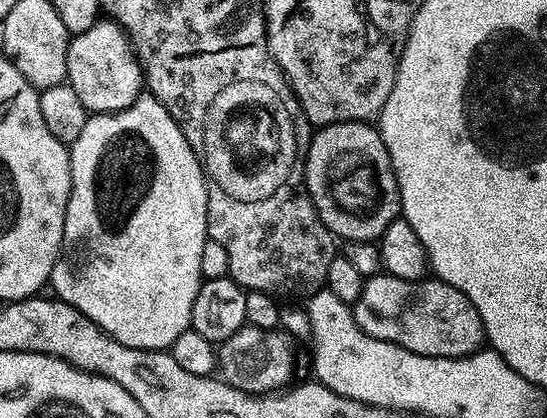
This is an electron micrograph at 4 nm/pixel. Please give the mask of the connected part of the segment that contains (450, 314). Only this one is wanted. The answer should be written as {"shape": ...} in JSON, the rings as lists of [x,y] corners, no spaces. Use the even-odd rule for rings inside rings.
{"shape":[[[386,274],[366,277],[361,298],[353,306],[357,326],[375,339],[396,343],[413,354],[461,358],[484,347],[481,314],[453,286],[438,278],[406,280]]]}

